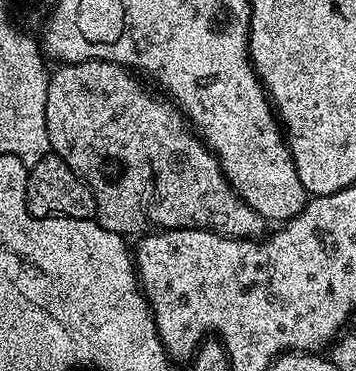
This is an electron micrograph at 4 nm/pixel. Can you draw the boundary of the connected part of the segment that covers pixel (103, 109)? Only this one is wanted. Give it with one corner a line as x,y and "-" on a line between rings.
91,59
90,61
82,61
81,63
66,63
57,66
57,71
53,70
49,78
49,91
46,93
46,131
49,133
49,145
51,147
51,154
62,157
62,161
66,161
66,165
70,165
70,169
74,169
74,173
81,179
92,190
92,196
96,202
96,213
95,220
97,223
101,223
106,229
110,229
114,233
125,237
143,237
154,231
173,231
179,227
185,227
186,229
198,229
199,231
213,231
219,235
228,235
232,239
251,239
253,237
260,237
265,234
266,231
266,220
263,219
254,209
250,209
250,205
246,205
246,201
242,201
236,196
236,190
228,183
228,178
222,173
220,168
220,162
216,160
216,156
208,150
203,139
199,135
195,134
193,128
186,122
185,116
181,115
179,110
171,102
165,101
163,98
155,99
146,88
143,87
145,84
141,82
139,78
133,72
129,71
127,67
122,67
117,63
107,63
101,59

